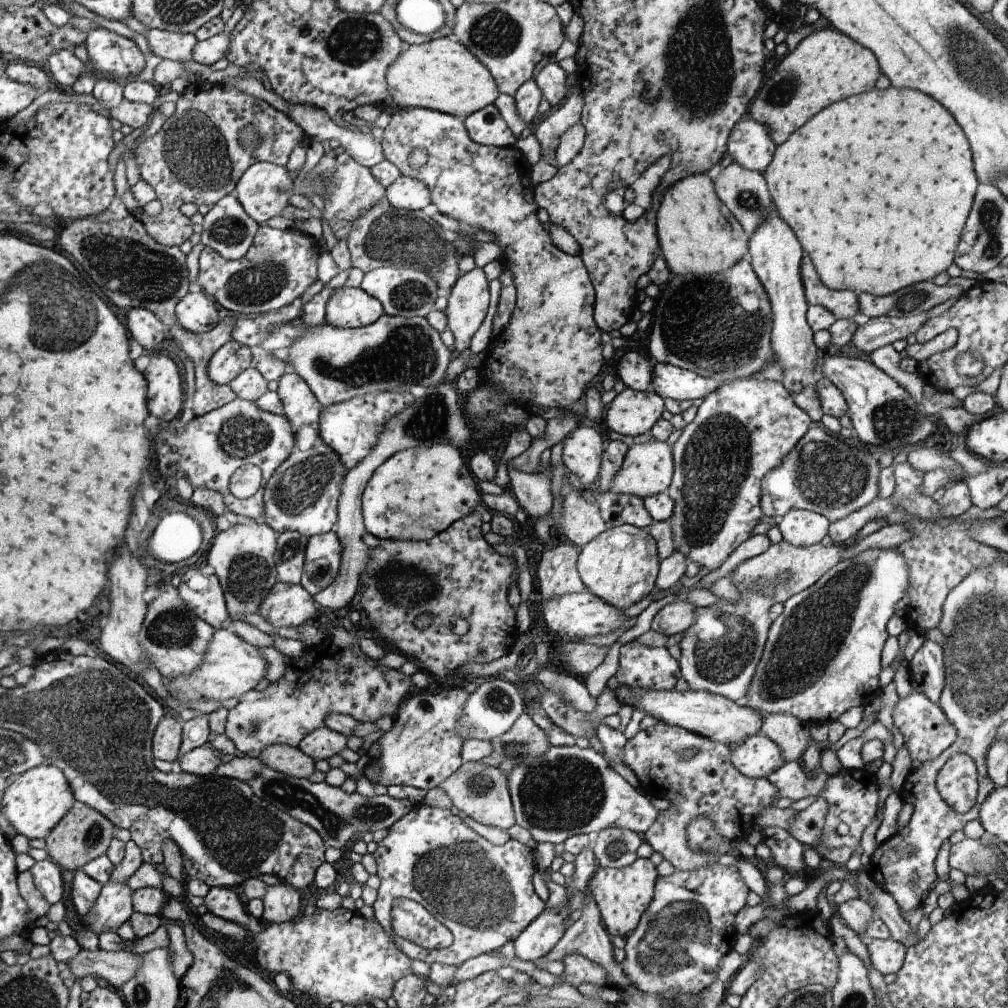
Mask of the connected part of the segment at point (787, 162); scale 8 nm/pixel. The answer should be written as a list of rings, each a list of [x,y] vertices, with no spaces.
[[[890,85],[887,89],[872,89],[866,94],[862,93],[854,95],[853,97],[845,98],[844,100],[835,102],[830,106],[824,108],[820,112],[817,112],[806,124],[803,124],[796,132],[793,132],[786,142],[776,147],[772,162],[764,170],[765,179],[769,193],[772,195],[773,204],[777,210],[777,213],[790,225],[790,228],[794,231],[796,238],[801,242],[804,252],[812,259],[814,268],[818,273],[819,279],[828,287],[834,290],[851,290],[855,293],[870,293],[871,295],[881,297],[895,293],[896,291],[902,290],[907,286],[921,283],[922,281],[932,281],[935,276],[942,274],[944,270],[948,270],[955,259],[958,243],[961,239],[961,232],[964,228],[966,219],[968,218],[969,212],[972,208],[972,203],[979,185],[974,165],[973,156],[970,150],[970,143],[966,138],[963,128],[954,120],[953,116],[948,114],[948,110],[944,108],[935,98],[924,94],[923,92],[914,89],[905,89],[893,87]]]

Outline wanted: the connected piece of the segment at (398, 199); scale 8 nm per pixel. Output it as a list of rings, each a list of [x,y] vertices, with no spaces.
[[[400,175],[385,188],[390,204],[398,210],[422,211],[431,203],[431,191],[428,186],[409,176]]]

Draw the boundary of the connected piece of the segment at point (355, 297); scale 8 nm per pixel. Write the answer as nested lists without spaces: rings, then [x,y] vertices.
[[[344,286],[335,289],[325,306],[326,324],[339,329],[365,327],[384,314],[383,303],[362,290],[362,287]]]

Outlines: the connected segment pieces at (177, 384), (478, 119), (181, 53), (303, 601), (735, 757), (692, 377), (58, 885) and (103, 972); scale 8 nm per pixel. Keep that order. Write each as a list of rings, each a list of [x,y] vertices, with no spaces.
[[[151,356],[149,365],[146,367],[147,388],[148,388],[148,410],[156,418],[161,418],[164,422],[170,422],[176,418],[182,410],[182,378],[168,356]]]
[[[493,104],[472,113],[465,121],[471,138],[481,145],[508,148],[518,139]]]
[[[148,29],[146,38],[152,54],[180,62],[193,58],[193,48],[199,39],[194,33],[158,29]]]
[[[276,582],[256,613],[274,628],[282,628],[312,622],[314,612],[314,598],[300,583],[291,585]]]
[[[762,732],[744,737],[741,741],[738,741],[735,746],[730,746],[730,750],[730,760],[734,768],[745,777],[751,779],[767,778],[772,771],[775,771],[779,766],[786,763],[780,747]]]
[[[654,362],[650,388],[663,399],[682,402],[707,397],[722,382],[722,378],[709,379],[668,363]]]
[[[46,858],[42,861],[36,861],[30,869],[34,876],[36,888],[42,893],[50,905],[58,902],[62,898],[64,892],[64,882],[58,865]]]
[[[80,949],[66,966],[69,966],[75,977],[92,976],[106,980],[112,988],[121,989],[138,972],[141,964],[141,955],[130,950]]]

